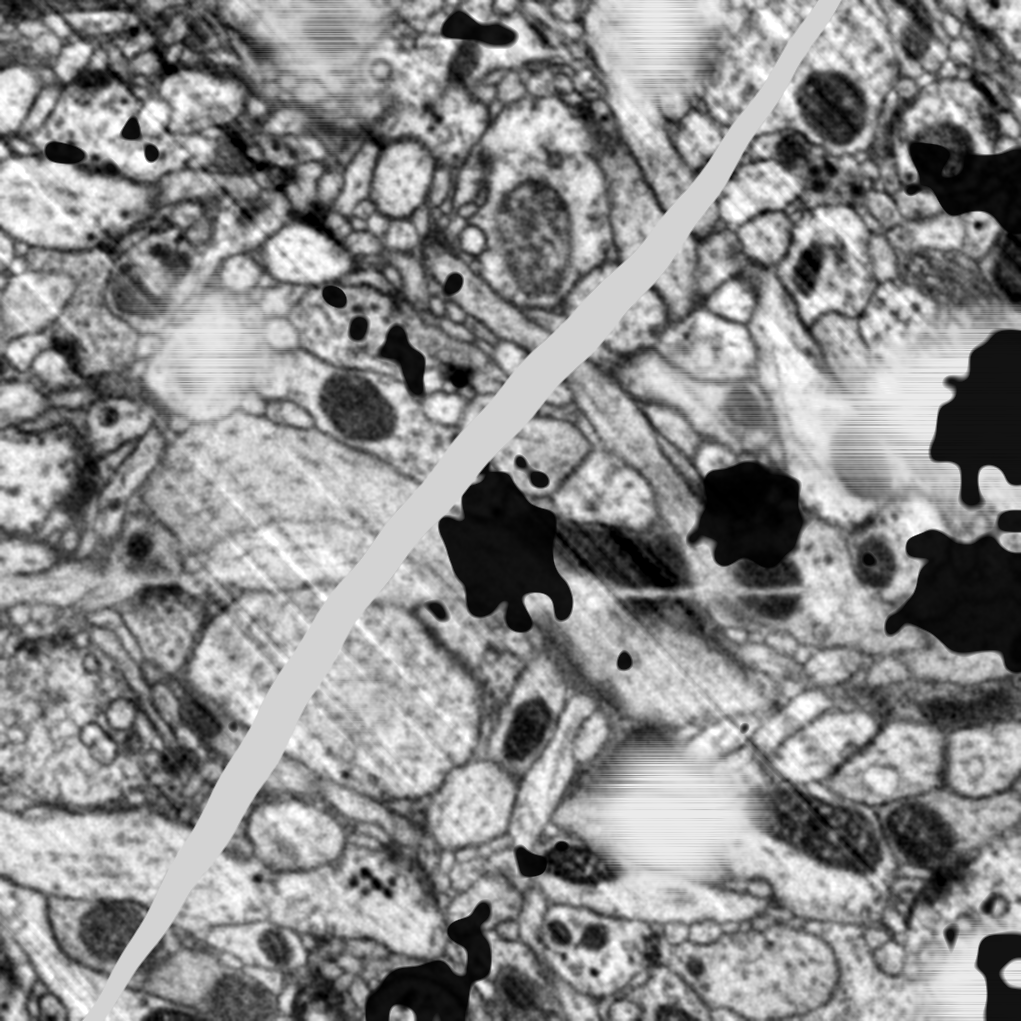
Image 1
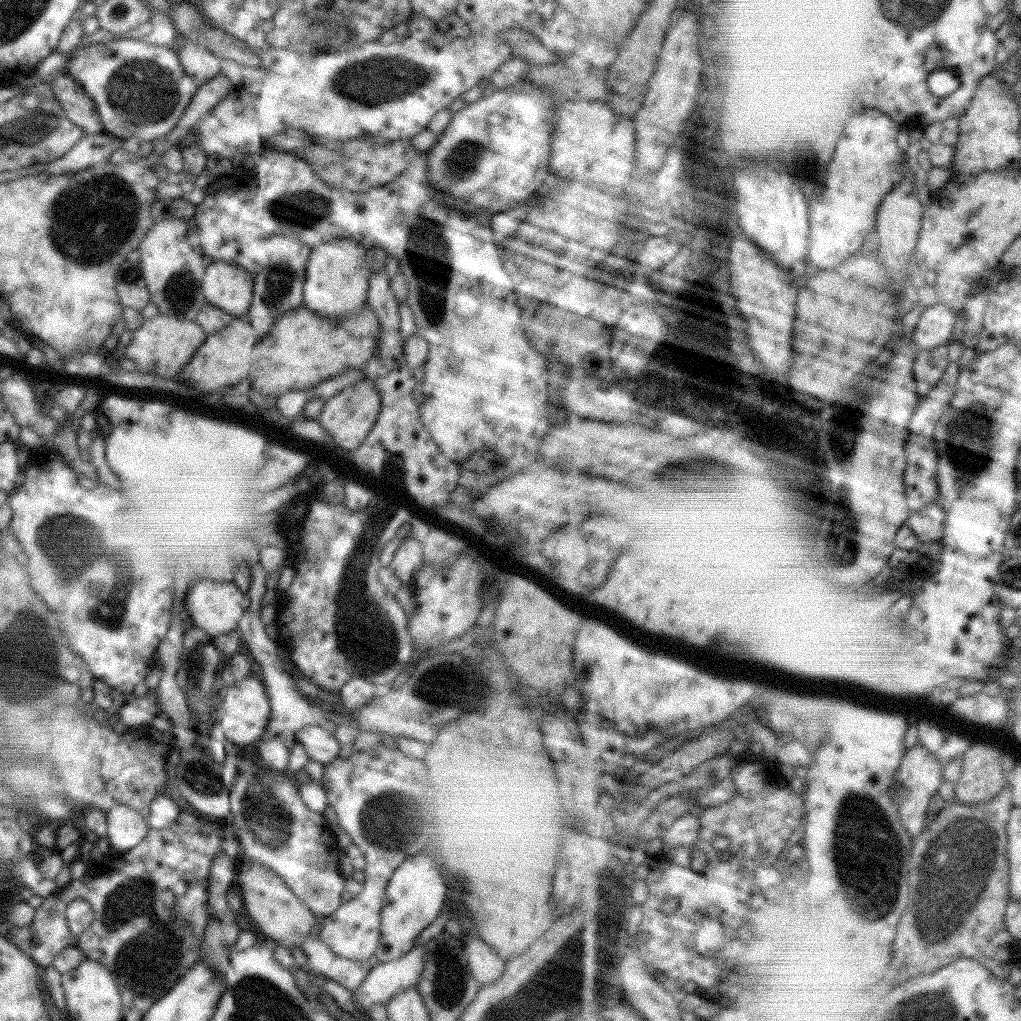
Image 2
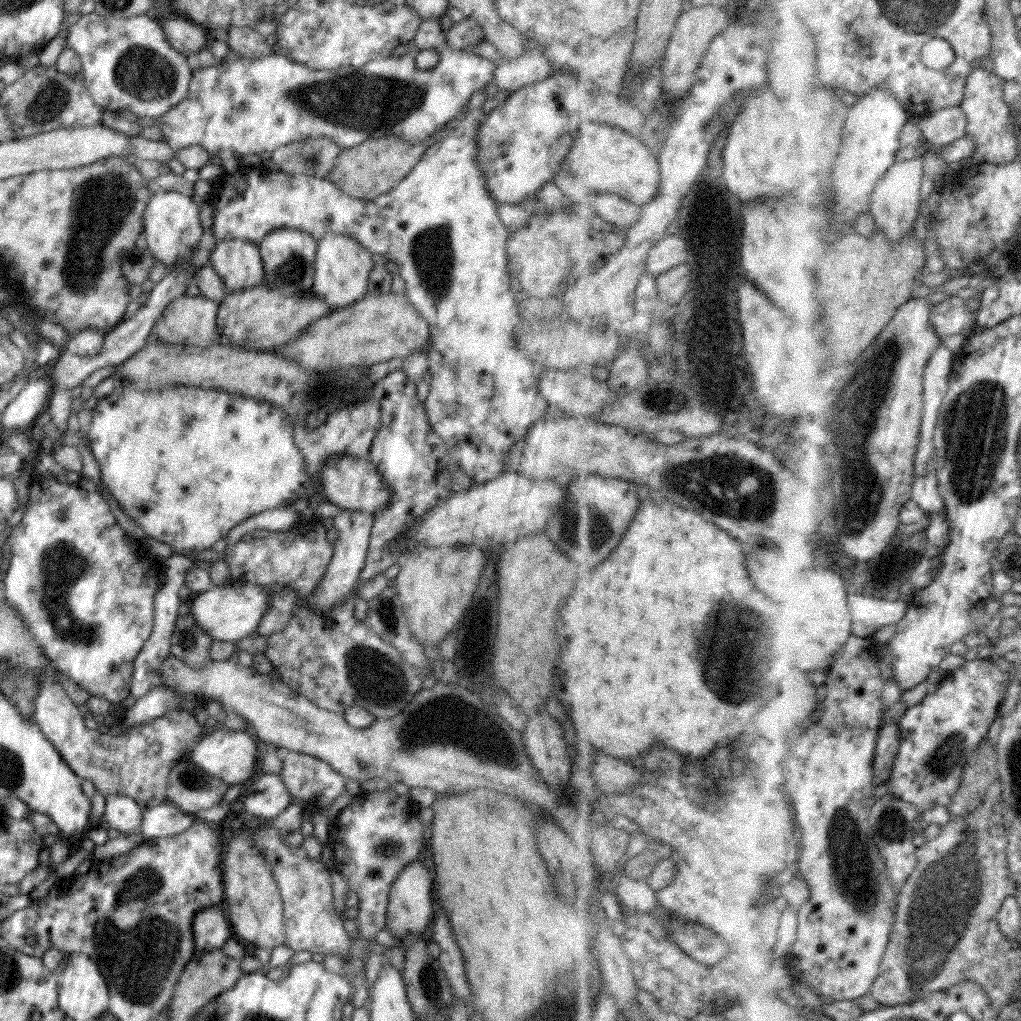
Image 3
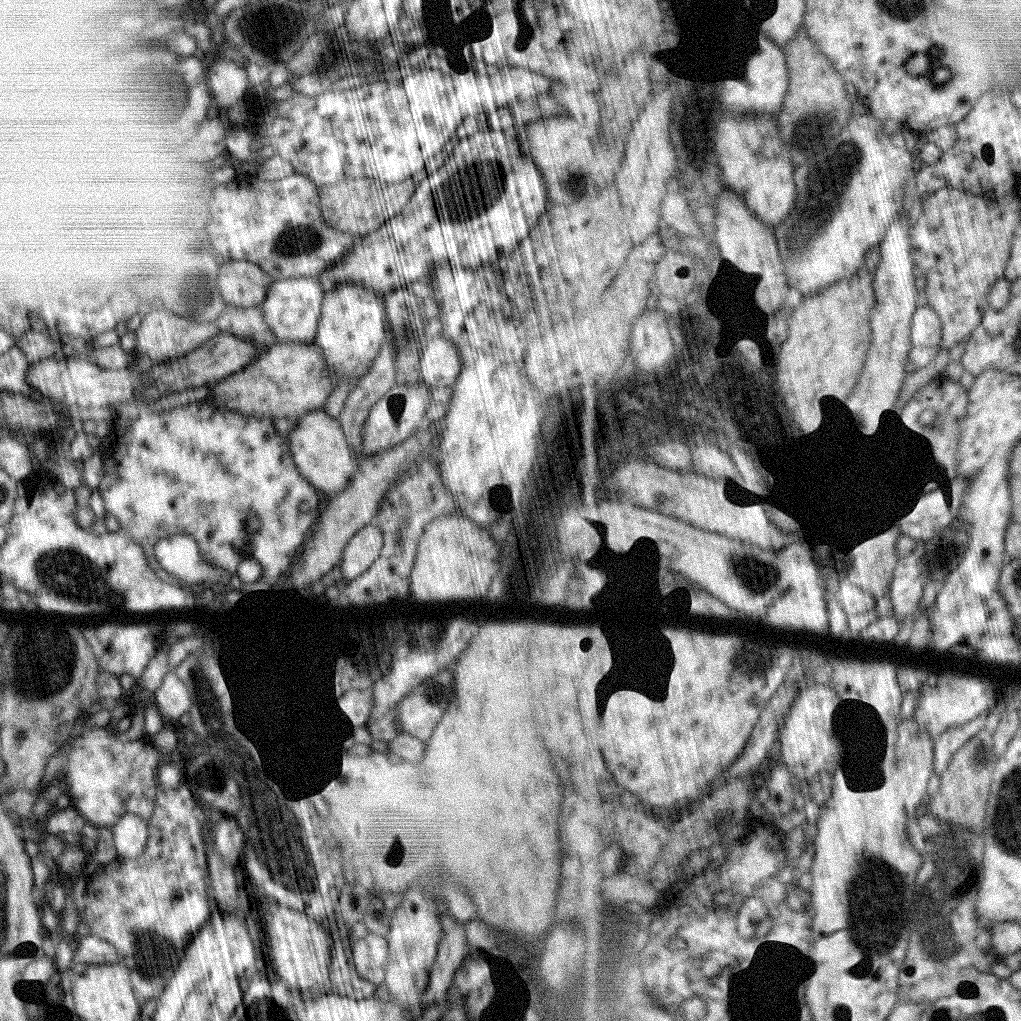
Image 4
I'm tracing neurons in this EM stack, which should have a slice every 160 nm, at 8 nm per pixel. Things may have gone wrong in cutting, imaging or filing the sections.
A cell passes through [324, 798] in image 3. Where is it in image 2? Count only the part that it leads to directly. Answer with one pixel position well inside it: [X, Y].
[320, 746]

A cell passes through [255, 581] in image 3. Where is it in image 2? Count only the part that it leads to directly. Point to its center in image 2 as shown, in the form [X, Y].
[335, 622]

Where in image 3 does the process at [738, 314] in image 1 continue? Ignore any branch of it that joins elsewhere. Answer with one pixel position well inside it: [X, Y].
[289, 257]

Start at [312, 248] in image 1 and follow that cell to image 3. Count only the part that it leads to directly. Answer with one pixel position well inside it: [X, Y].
[228, 755]

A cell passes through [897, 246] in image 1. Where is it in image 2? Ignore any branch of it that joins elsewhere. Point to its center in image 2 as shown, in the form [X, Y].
[198, 64]

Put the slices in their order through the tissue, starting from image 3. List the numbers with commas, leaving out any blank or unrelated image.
3, 2, 4, 1

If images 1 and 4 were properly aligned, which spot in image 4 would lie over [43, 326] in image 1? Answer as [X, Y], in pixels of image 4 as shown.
[338, 965]

